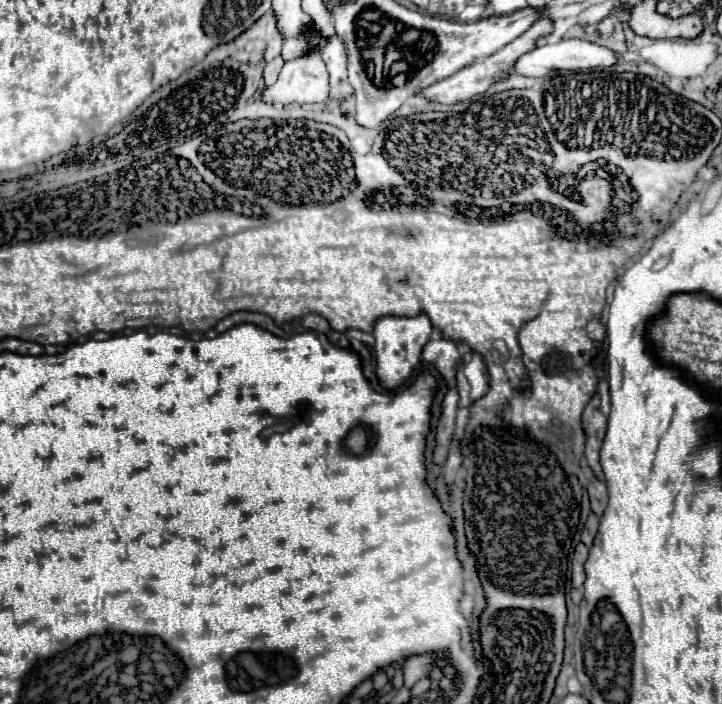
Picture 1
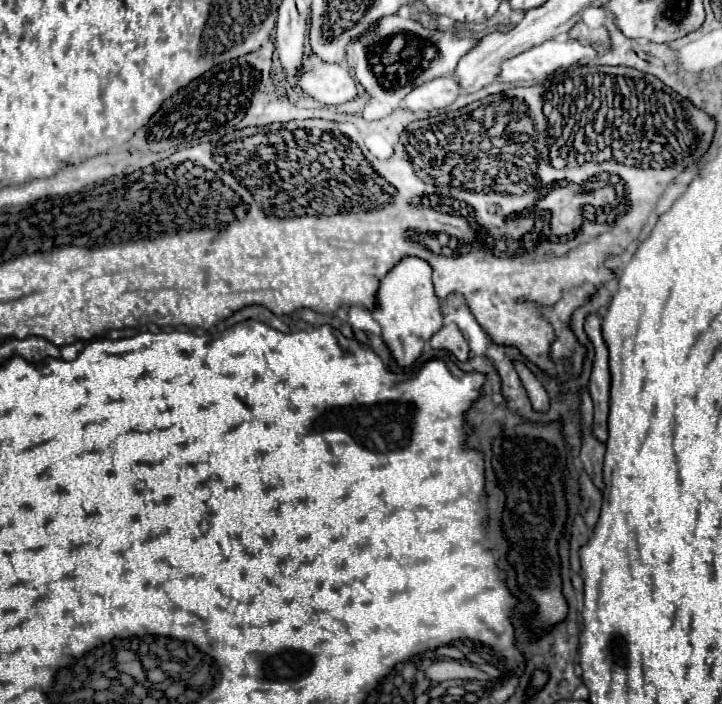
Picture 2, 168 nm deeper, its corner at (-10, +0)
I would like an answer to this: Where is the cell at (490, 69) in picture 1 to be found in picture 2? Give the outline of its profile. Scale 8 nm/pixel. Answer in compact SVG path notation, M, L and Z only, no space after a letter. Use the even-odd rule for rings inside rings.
M440 77L420 87L414 87L404 99L404 109L414 113L442 111L450 107L458 95L460 95L460 89L456 89L456 81L452 81L452 77Z

